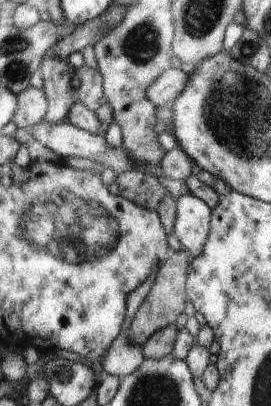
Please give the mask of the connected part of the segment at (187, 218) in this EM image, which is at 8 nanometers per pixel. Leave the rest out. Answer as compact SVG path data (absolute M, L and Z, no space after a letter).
M188 192L175 202L177 210L173 234L180 240L182 249L195 258L204 253L210 237L212 207Z

